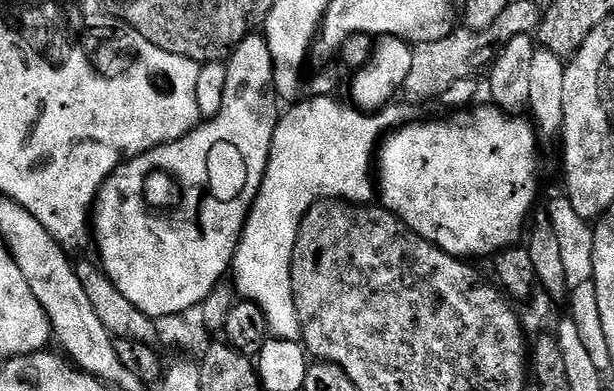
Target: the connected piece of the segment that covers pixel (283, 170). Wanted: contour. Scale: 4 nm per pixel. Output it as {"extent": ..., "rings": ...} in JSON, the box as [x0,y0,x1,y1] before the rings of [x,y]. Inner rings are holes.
{"extent":[232,95,408,342],"rings":[[[314,95],[311,98],[311,101],[299,100],[294,103],[299,105],[292,106],[287,113],[285,110],[278,118],[264,183],[246,217],[246,226],[242,229],[242,237],[238,241],[237,251],[234,252],[232,266],[232,284],[237,296],[256,303],[260,311],[264,311],[271,334],[279,341],[301,342],[302,339],[302,328],[298,322],[298,312],[292,295],[290,268],[298,228],[304,215],[317,201],[327,199],[355,203],[373,202],[376,197],[376,181],[372,176],[372,166],[376,161],[376,150],[384,135],[407,124],[408,121],[408,117],[405,117],[394,103],[370,112],[351,107],[349,104],[341,105],[340,102],[333,101],[335,98],[330,95]]]}

